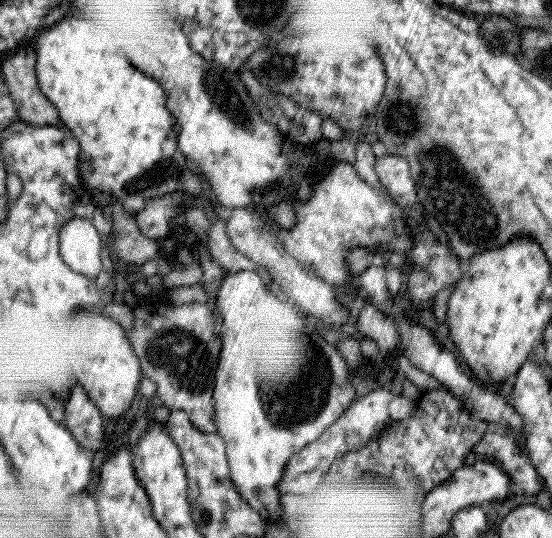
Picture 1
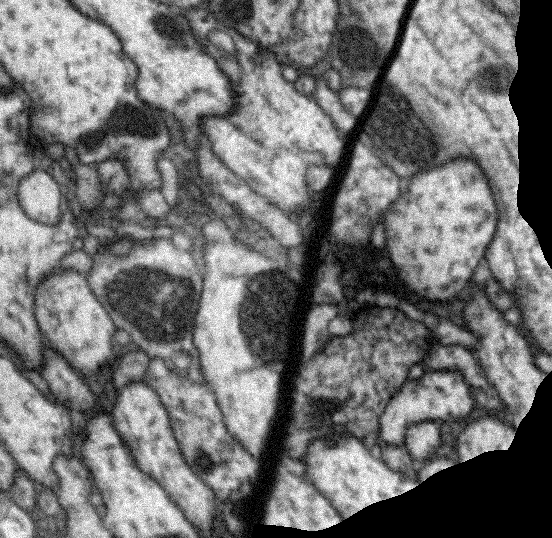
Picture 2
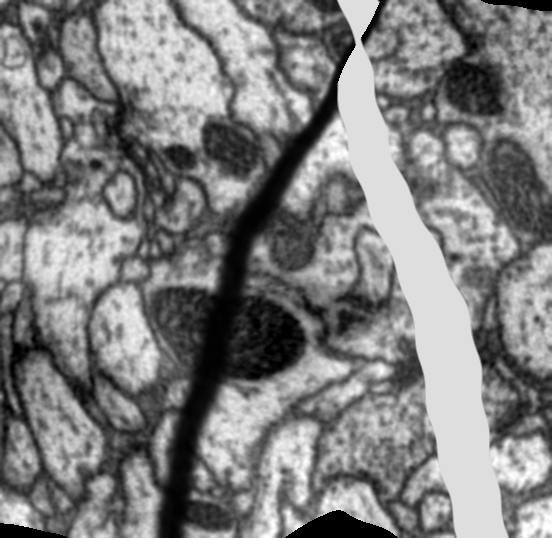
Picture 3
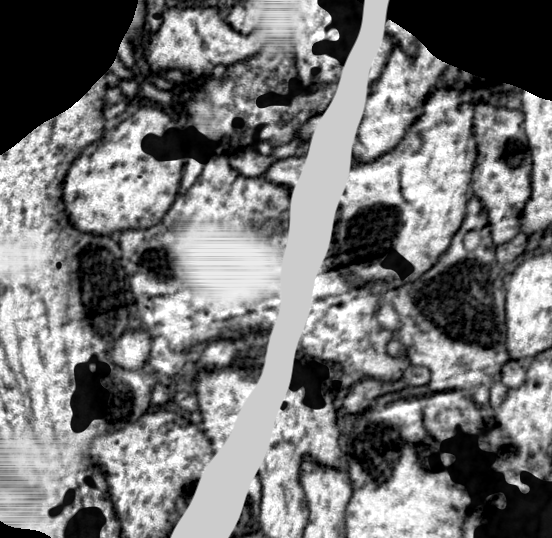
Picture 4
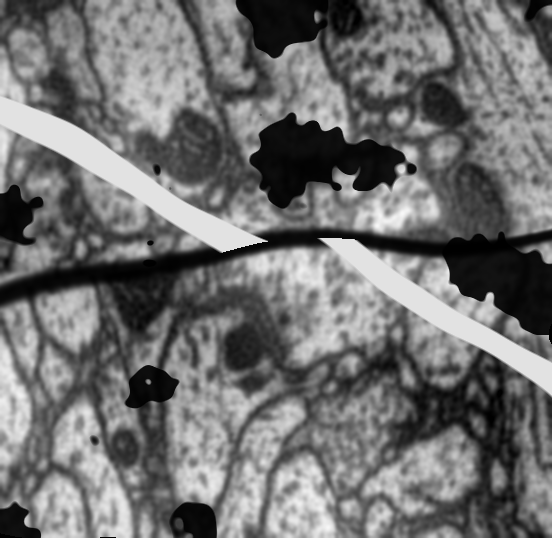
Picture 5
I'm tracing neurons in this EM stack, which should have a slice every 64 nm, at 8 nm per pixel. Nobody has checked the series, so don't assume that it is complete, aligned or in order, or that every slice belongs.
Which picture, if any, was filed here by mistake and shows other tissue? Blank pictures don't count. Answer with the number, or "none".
none

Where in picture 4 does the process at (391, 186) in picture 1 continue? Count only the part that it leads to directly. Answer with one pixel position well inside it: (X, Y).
(131, 351)

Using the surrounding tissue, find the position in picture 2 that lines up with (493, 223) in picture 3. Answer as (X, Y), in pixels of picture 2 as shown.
(376, 165)

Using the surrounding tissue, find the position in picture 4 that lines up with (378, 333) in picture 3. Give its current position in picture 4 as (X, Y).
(242, 200)

